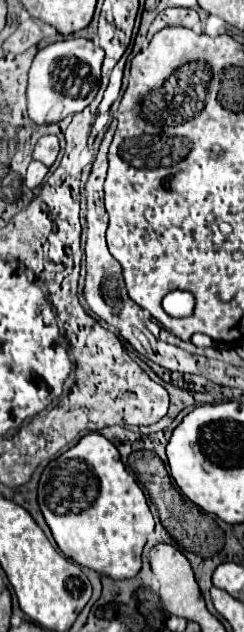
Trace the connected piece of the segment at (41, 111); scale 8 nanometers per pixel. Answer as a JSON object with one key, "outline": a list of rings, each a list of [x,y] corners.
{"outline":[[[64,39],[42,47],[28,75],[26,105],[28,117],[38,125],[58,123],[68,115],[82,111],[92,103],[100,89],[100,67],[104,61],[104,49],[90,39]]]}

